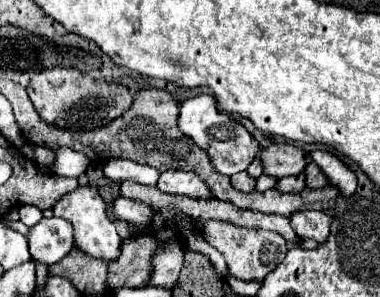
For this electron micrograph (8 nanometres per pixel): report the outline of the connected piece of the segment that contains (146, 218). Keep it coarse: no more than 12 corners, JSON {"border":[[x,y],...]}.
{"border":[[117,197],[111,211],[119,221],[145,227],[151,209],[139,201]]}

